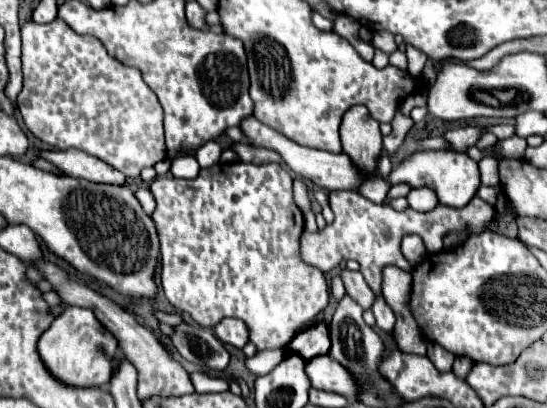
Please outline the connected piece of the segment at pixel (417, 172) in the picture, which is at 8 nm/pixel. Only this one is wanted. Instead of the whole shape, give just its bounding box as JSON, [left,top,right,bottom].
[383,151,481,209]

